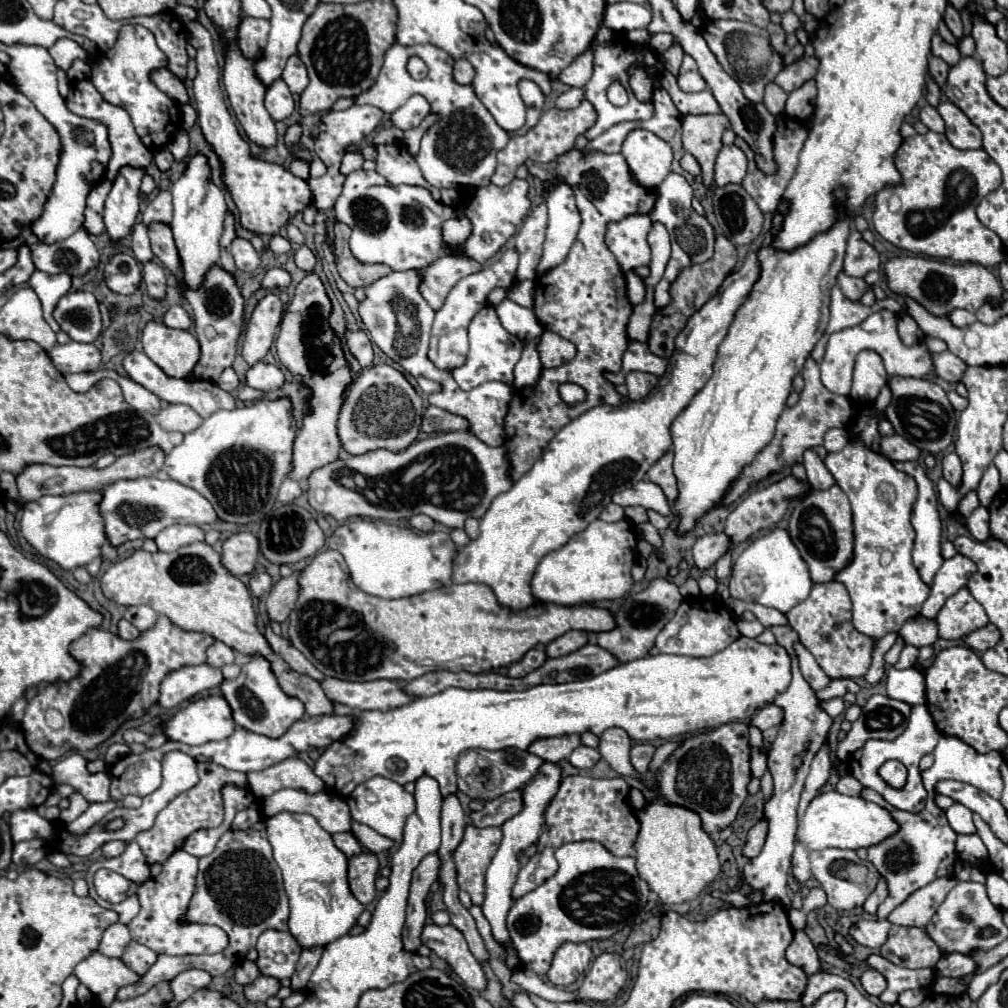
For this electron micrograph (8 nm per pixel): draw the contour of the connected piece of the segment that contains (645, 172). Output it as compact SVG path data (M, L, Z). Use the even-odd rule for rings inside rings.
M632 130L626 136L620 154L626 158L634 178L646 188L656 188L672 166L670 144L650 130Z

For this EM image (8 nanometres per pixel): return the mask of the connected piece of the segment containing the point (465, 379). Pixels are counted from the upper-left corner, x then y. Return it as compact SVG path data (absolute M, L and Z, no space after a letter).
M484 306L470 322L468 328L468 338L470 338L470 352L466 358L466 364L462 368L452 370L454 380L458 382L458 386L462 390L472 390L484 382L506 382L508 386L514 384L514 366L522 354L524 344L514 338L510 332L504 330L504 326L500 324L496 310L492 306Z

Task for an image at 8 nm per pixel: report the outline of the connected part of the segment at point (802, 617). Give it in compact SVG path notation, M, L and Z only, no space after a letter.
M824 582L814 584L810 596L796 604L788 614L788 624L798 632L800 642L806 646L806 650L812 652L820 668L830 678L862 678L866 676L870 662L872 662L872 650L876 646L874 638L866 638L866 634L858 634L852 624L852 604L850 596L846 592L846 586L842 582Z

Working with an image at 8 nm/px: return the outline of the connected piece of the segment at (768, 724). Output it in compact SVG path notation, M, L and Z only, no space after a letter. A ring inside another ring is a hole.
M768 704L764 706L762 710L758 710L754 714L754 718L750 720L750 724L758 726L760 730L766 730L766 728L772 728L778 726L782 722L782 710L776 706L776 704Z

